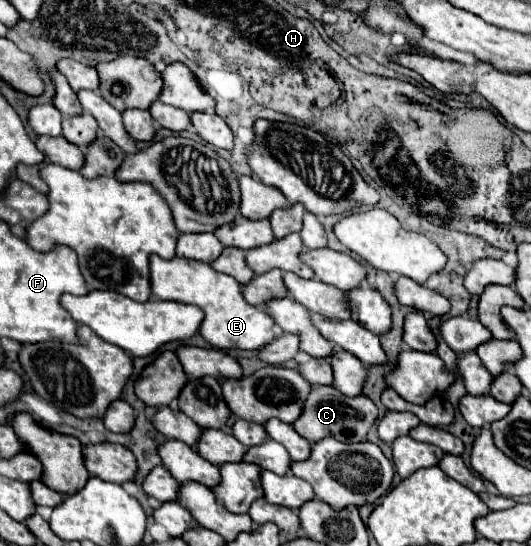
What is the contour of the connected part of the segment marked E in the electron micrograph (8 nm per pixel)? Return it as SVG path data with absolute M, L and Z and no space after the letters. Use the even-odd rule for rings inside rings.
M152 256L150 282L152 294L160 300L174 300L182 304L200 306L206 314L200 326L200 334L218 350L258 350L276 338L276 326L272 316L266 310L248 304L242 296L242 286L232 276L216 272L210 264L200 264L198 260L184 260L178 256L172 260Z

